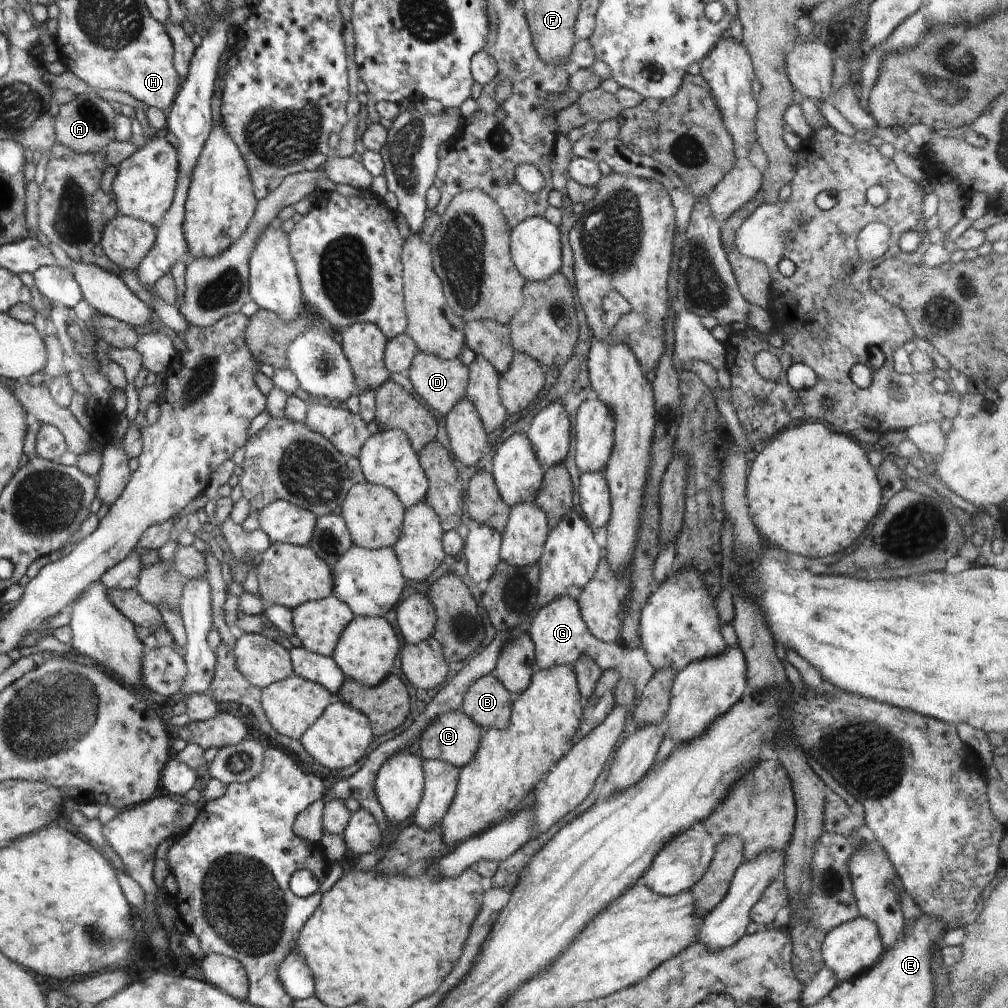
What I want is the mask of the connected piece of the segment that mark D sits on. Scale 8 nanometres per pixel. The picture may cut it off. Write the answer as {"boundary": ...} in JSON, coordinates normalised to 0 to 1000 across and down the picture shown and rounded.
{"boundary":[[[415,348],[403,373],[407,377],[411,388],[421,397],[421,401],[442,413],[453,399],[462,393],[464,369],[465,365],[454,354],[438,356],[431,351]]]}

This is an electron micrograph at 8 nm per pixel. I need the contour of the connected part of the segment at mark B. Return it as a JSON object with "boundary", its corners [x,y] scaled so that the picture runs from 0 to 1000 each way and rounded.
{"boundary":[[[487,668],[465,681],[459,689],[457,705],[478,724],[502,723],[506,717],[509,692]]]}

